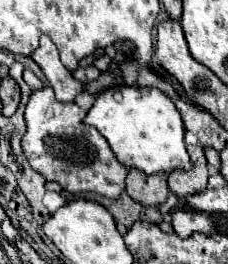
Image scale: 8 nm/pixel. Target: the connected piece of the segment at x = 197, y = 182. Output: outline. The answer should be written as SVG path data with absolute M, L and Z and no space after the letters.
M187 146L187 152L191 156L191 168L189 170L175 170L169 174L169 188L175 196L185 198L189 194L199 194L207 188L205 168L209 176L209 164L203 154L201 146Z

